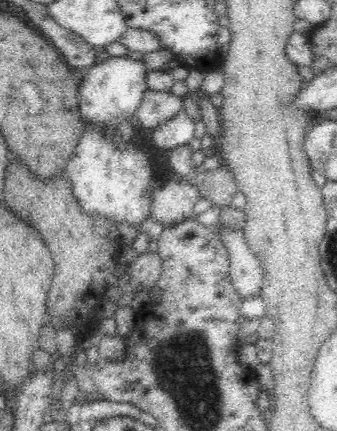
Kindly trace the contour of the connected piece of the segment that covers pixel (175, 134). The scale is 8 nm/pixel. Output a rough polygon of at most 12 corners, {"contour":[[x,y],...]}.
{"contour":[[185,108],[153,129],[153,143],[169,150],[189,145],[195,123]]}

